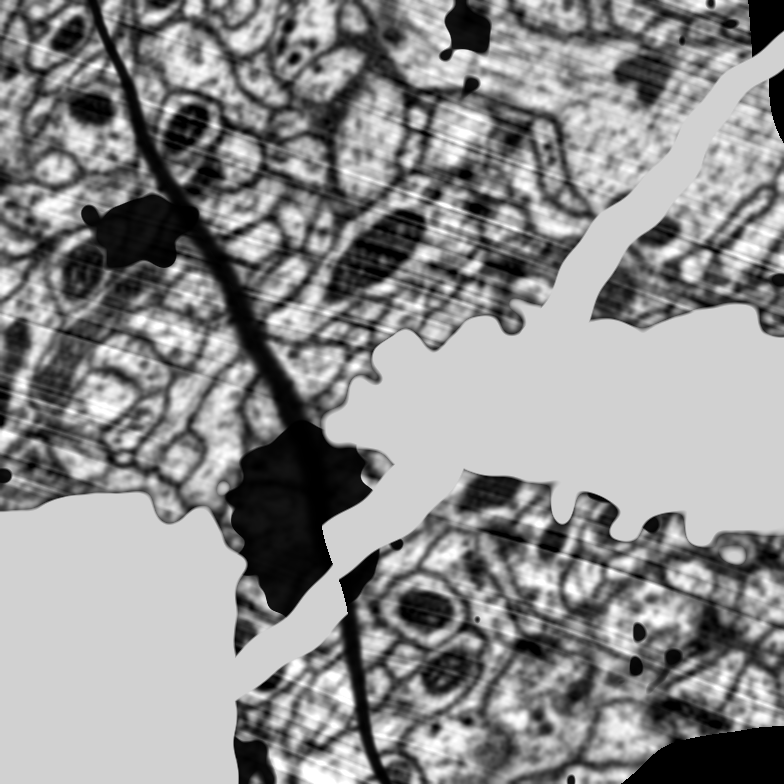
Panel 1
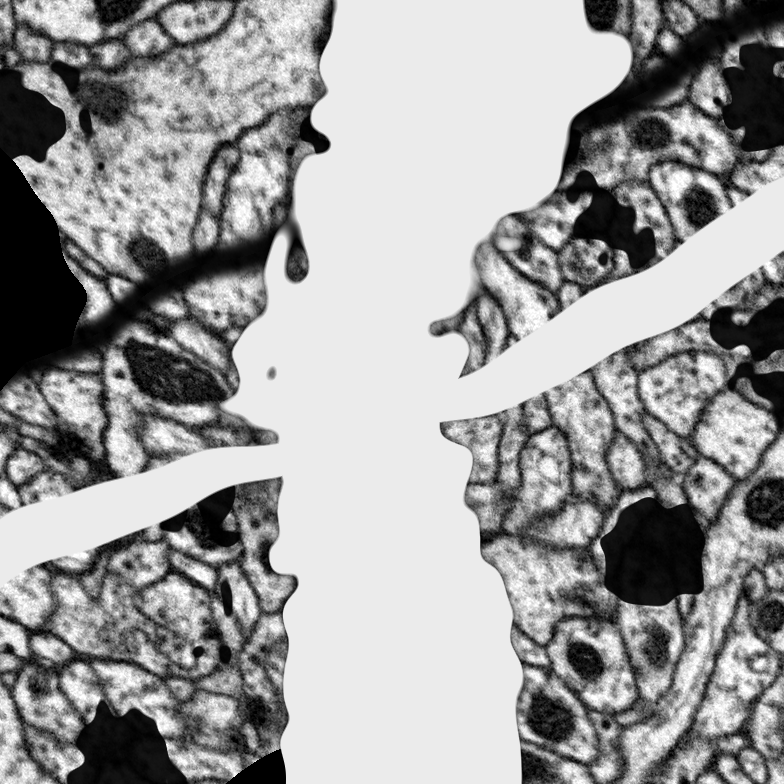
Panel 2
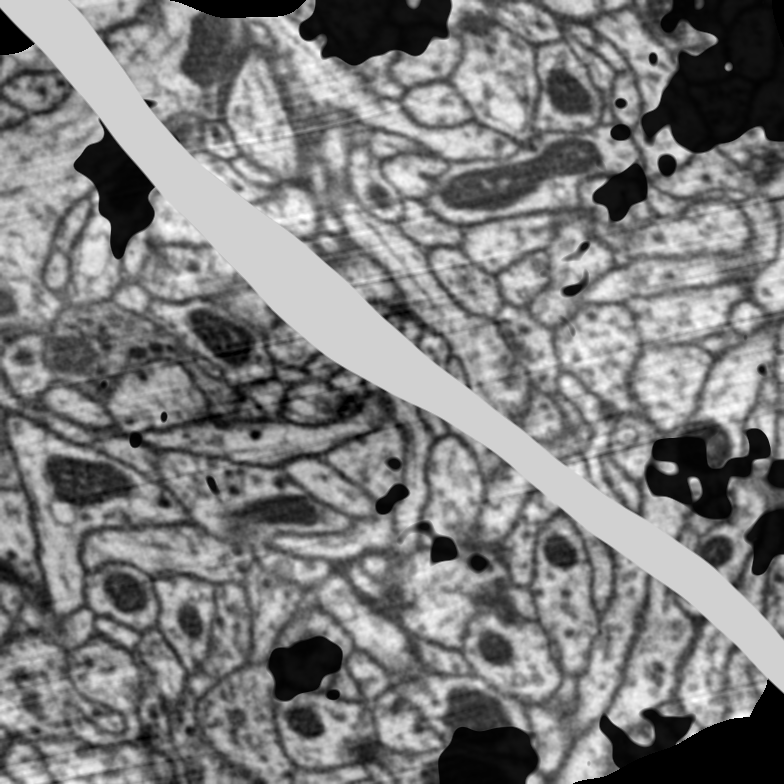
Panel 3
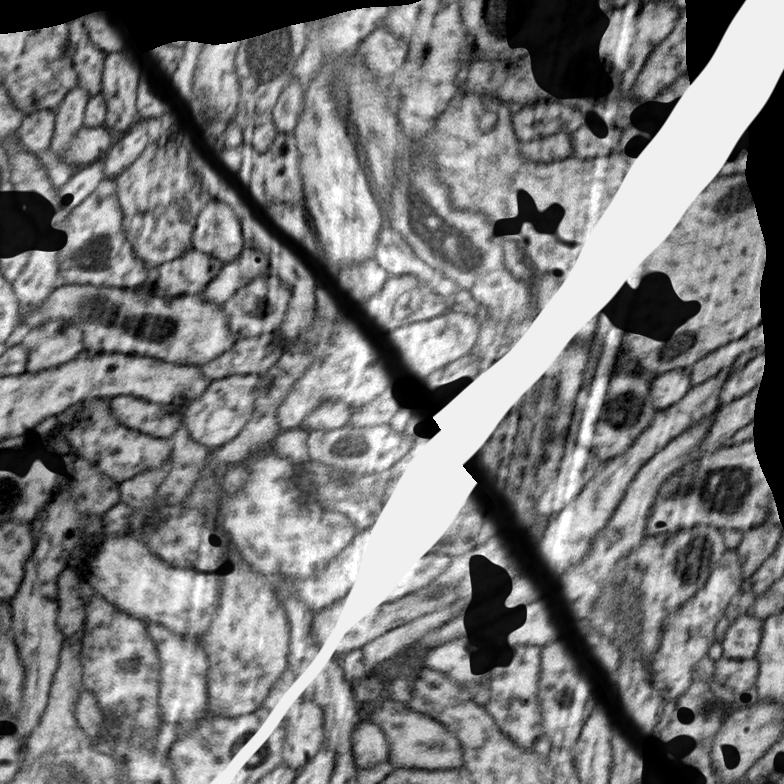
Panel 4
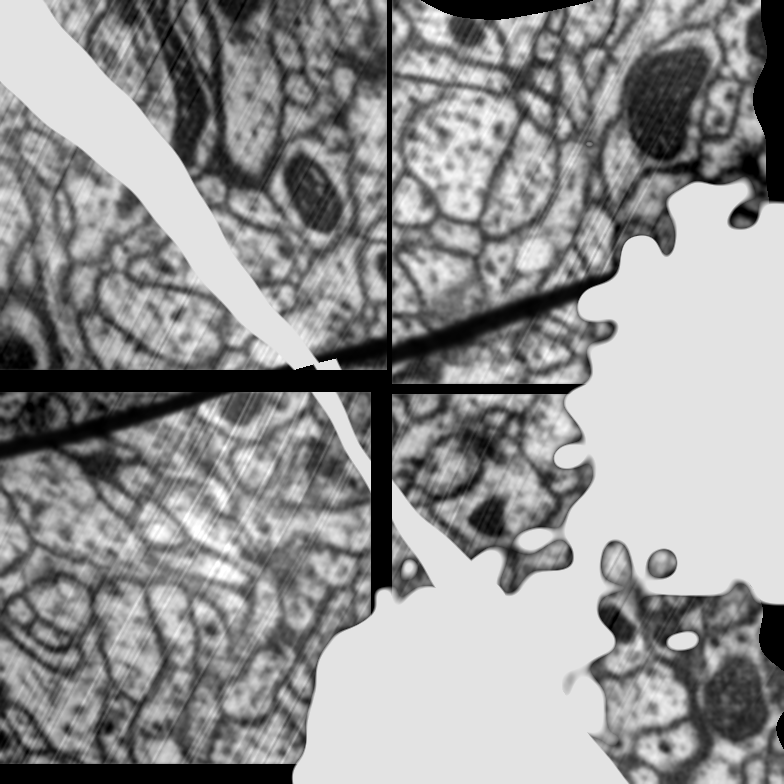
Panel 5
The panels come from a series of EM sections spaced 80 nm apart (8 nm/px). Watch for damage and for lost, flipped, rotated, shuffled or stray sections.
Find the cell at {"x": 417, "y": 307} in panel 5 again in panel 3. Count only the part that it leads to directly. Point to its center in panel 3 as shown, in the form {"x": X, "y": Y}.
{"x": 413, "y": 173}

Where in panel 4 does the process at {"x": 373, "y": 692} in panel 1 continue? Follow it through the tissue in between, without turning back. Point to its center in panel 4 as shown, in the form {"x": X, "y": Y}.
{"x": 369, "y": 747}

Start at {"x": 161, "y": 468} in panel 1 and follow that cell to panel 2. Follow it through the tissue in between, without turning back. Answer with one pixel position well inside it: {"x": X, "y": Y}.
{"x": 624, "y": 461}

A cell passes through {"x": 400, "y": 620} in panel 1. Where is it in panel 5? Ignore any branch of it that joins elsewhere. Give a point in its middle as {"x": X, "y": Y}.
{"x": 253, "y": 697}

